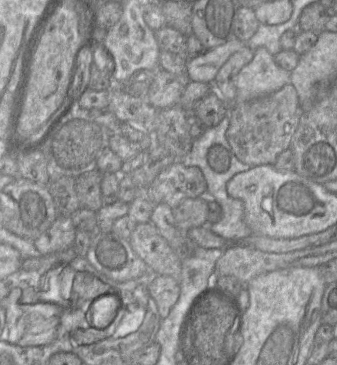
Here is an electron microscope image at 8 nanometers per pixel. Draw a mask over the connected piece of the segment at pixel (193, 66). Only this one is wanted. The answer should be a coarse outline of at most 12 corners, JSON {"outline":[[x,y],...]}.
{"outline":[[233,38],[189,58],[187,79],[212,84],[226,61],[245,46]]}

